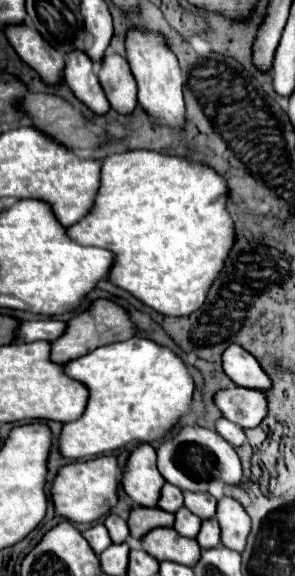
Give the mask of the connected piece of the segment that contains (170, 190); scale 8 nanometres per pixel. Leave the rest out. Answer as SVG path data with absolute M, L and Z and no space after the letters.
M131 150L131 152L107 156L103 160L103 168L101 168L101 188L97 192L95 206L89 212L89 216L85 216L85 220L81 220L79 224L73 224L69 228L69 236L73 240L77 240L79 244L99 246L99 248L107 248L107 250L115 252L115 264L113 264L113 268L109 272L109 278L117 286L129 290L135 298L143 300L145 304L149 304L151 308L155 308L161 314L167 314L167 316L185 316L185 314L195 312L197 308L201 308L201 304L205 302L205 296L209 294L209 288L213 286L213 280L221 274L221 268L225 266L225 260L229 256L229 248L233 248L233 244L237 240L235 224L233 224L233 218L229 216L227 202L229 202L229 188L225 186L225 178L219 176L217 170L207 168L207 164L193 162L193 160L185 160L183 156L171 156L171 154L153 152L153 150Z

